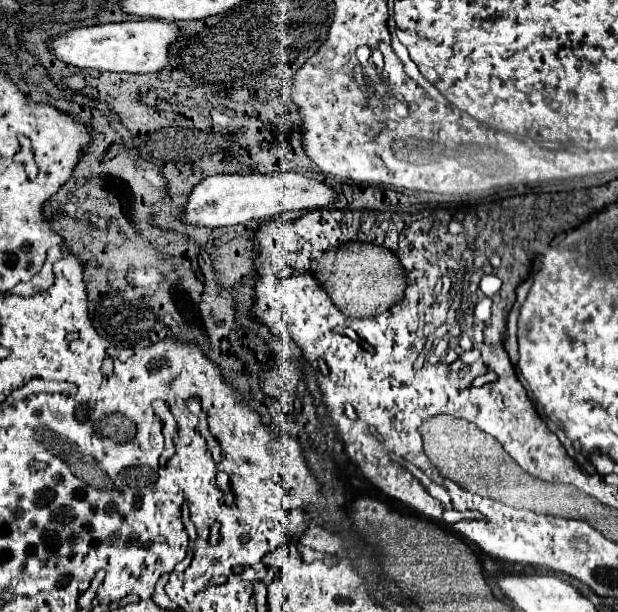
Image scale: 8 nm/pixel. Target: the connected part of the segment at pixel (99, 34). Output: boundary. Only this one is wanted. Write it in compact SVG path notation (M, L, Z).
M140 19L110 25L92 25L74 29L50 43L52 53L74 67L80 69L102 69L120 73L158 73L166 69L170 61L168 49L174 43L174 35L180 35L178 27L164 19Z

